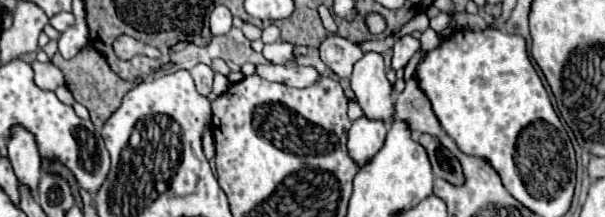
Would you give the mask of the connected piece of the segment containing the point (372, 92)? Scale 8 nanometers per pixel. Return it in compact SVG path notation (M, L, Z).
M366 52L356 64L350 76L356 102L362 106L368 118L390 120L394 116L392 86L384 72L384 60L378 52Z

